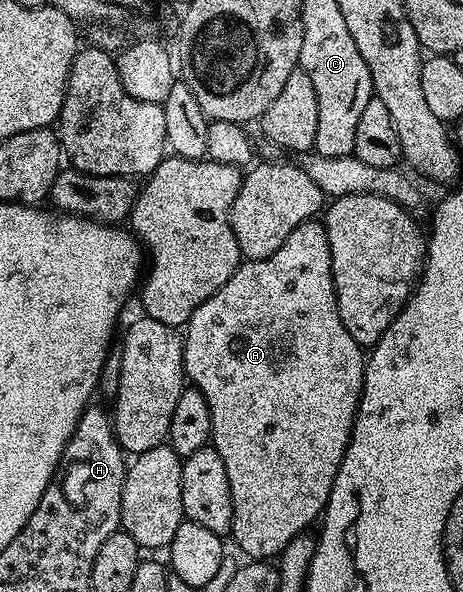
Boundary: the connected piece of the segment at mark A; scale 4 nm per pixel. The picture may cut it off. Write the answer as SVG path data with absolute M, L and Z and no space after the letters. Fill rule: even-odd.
M313 218L302 222L302 226L298 226L290 234L290 238L286 238L286 242L282 242L282 246L270 258L265 260L250 260L241 263L240 267L226 282L226 286L222 286L210 298L206 298L206 302L202 302L202 306L198 306L194 310L194 314L188 319L186 331L183 333L184 342L184 374L190 381L191 387L196 388L206 398L206 402L210 406L210 422L212 423L212 439L211 447L218 450L218 454L222 458L222 462L226 466L226 478L230 478L230 494L232 495L232 531L231 539L236 539L236 544L245 552L245 557L251 558L256 562L264 562L269 558L279 557L284 551L285 546L298 535L301 535L312 523L317 523L318 517L323 513L328 499L332 493L332 483L340 469L340 463L344 457L344 452L348 448L348 439L352 436L352 424L356 421L356 408L360 405L360 391L364 388L364 366L366 363L365 349L353 338L346 330L346 326L340 317L340 311L336 309L336 287L332 281L332 259L330 258L330 242L328 241L328 230L323 223L319 224L319 219Z

